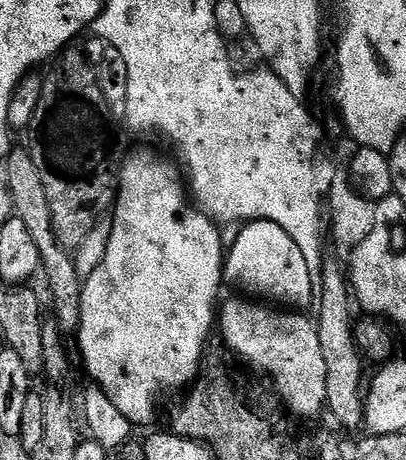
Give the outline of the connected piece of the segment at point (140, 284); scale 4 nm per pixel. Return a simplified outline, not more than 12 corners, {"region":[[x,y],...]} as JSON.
{"region":[[122,166],[76,342],[130,425],[204,367],[219,225]]}

